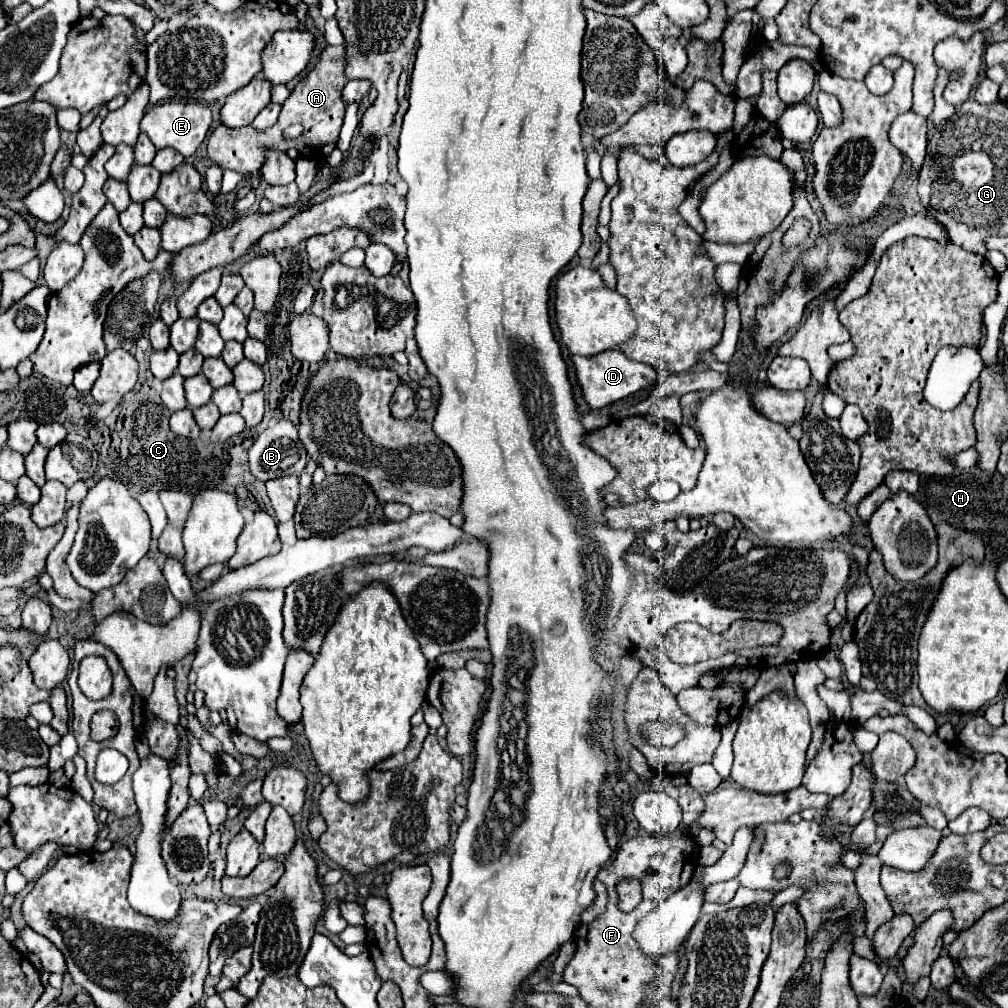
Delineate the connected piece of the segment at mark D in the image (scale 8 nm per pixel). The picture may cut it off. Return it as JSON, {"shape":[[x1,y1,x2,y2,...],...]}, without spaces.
{"shape":[[618,348,604,350,596,356,572,356,572,362,574,362,578,384,582,388,582,396,592,410,604,408,604,406,608,406,616,400,622,400,646,386,654,386,658,380,658,372,652,366,626,358,624,352]]}

